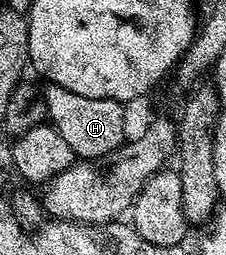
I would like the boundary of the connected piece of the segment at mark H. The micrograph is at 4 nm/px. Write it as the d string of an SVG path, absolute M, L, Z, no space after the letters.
M54 85L44 86L42 94L50 126L61 133L62 139L69 144L69 149L73 149L80 160L103 161L114 156L124 146L128 138L127 115L123 112L124 104L120 100L81 97L81 93L73 93Z

